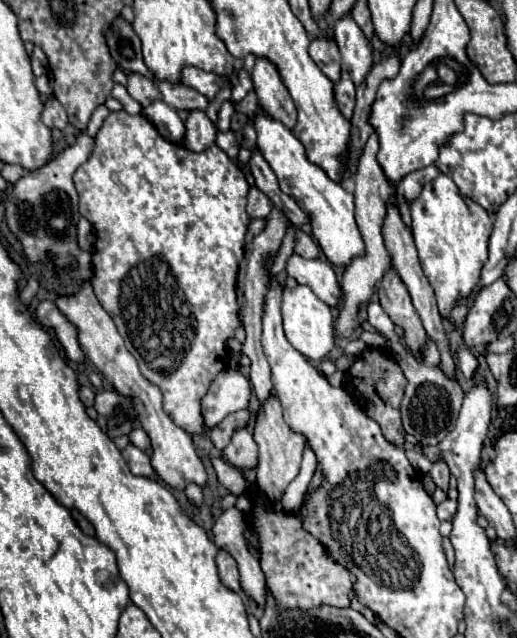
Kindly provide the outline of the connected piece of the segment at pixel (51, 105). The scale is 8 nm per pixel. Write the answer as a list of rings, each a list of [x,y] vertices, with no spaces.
[[[50,97],[50,99],[44,103],[42,121],[44,121],[44,125],[50,127],[50,129],[60,129],[60,131],[64,131],[64,127],[68,125],[68,117],[66,117],[66,111],[64,111],[64,107],[60,105],[58,99]]]

